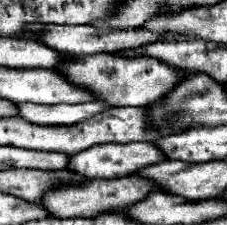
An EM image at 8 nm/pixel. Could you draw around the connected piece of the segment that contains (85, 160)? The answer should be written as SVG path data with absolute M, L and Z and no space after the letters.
M147 141L133 143L105 143L89 147L67 161L67 171L77 173L85 179L113 179L139 171L151 163L165 161L163 153Z

